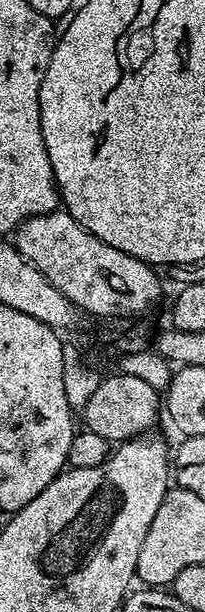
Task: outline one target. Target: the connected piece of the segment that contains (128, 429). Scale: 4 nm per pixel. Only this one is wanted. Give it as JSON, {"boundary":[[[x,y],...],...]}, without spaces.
{"boundary":[[[115,374],[99,379],[92,398],[88,398],[84,409],[85,427],[89,431],[100,434],[100,438],[111,442],[125,442],[147,435],[150,428],[160,416],[159,389],[148,386],[140,378],[132,378],[132,374]]]}

